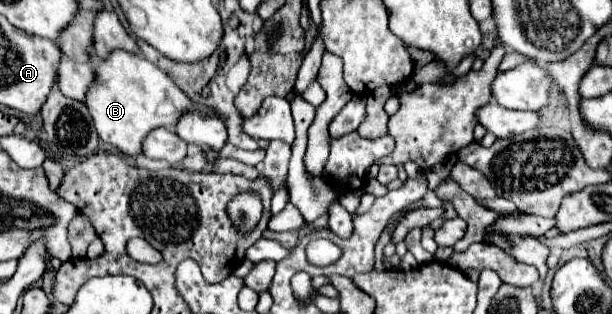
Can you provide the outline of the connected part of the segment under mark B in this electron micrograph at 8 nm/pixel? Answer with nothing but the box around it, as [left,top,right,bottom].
[87,50,223,158]

